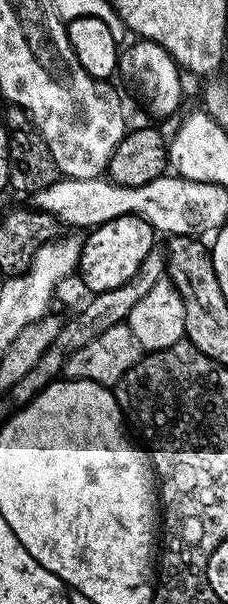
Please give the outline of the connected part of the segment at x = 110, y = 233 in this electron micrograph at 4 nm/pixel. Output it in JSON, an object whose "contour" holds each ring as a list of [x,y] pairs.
{"contour":[[[122,215],[113,221],[105,221],[90,232],[88,239],[82,240],[83,252],[79,255],[78,274],[83,274],[83,283],[88,287],[88,292],[98,293],[117,289],[137,273],[141,261],[151,252],[157,243],[155,228],[136,215]]]}

